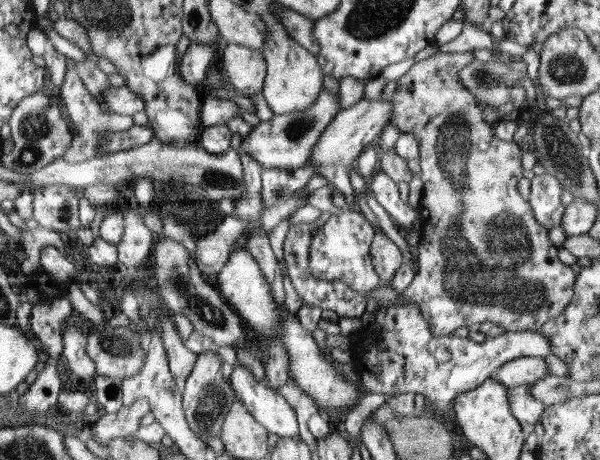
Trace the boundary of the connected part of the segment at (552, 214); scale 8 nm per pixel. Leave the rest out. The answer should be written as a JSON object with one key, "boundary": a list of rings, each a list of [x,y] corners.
{"boundary":[[[541,174],[531,179],[530,208],[535,220],[550,230],[561,226],[565,206],[561,203],[562,189],[559,180],[549,174]]]}

